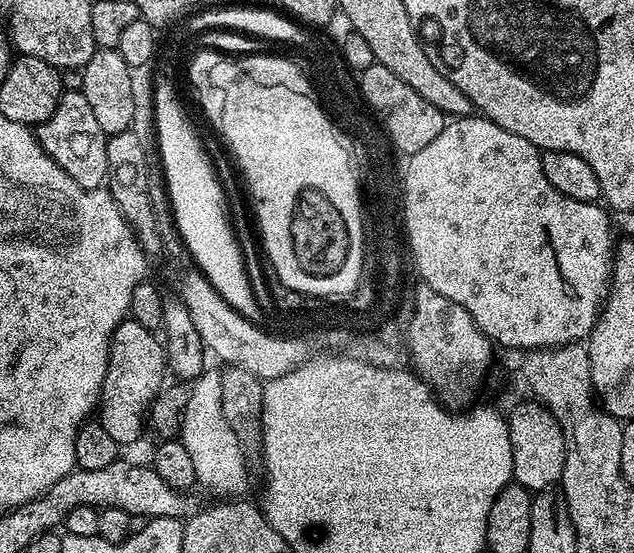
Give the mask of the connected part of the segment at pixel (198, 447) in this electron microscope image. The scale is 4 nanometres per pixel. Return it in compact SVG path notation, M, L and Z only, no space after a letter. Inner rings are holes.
M203 373L193 380L188 405L182 418L180 441L191 454L198 483L216 492L240 491L246 485L246 469L242 466L244 452L239 439L226 426L222 416L221 374Z

